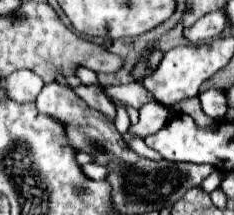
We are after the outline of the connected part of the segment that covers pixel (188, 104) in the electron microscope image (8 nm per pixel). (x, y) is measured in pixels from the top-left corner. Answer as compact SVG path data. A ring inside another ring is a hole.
M198 97L184 99L184 101L176 103L174 111L176 111L176 113L188 113L188 115L192 115L192 119L194 119L200 127L212 127L212 123L214 123L214 119L210 119L208 115L204 115L204 111L202 111L202 107L200 107L200 99L198 99Z

